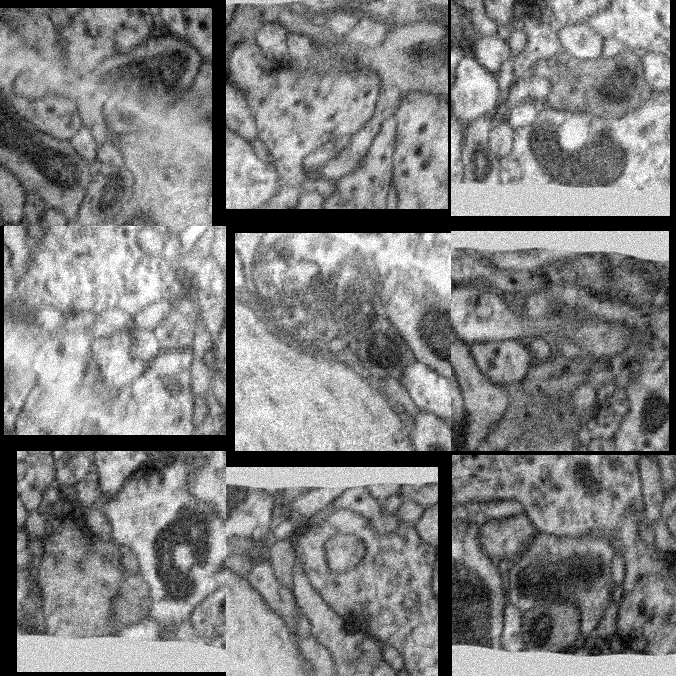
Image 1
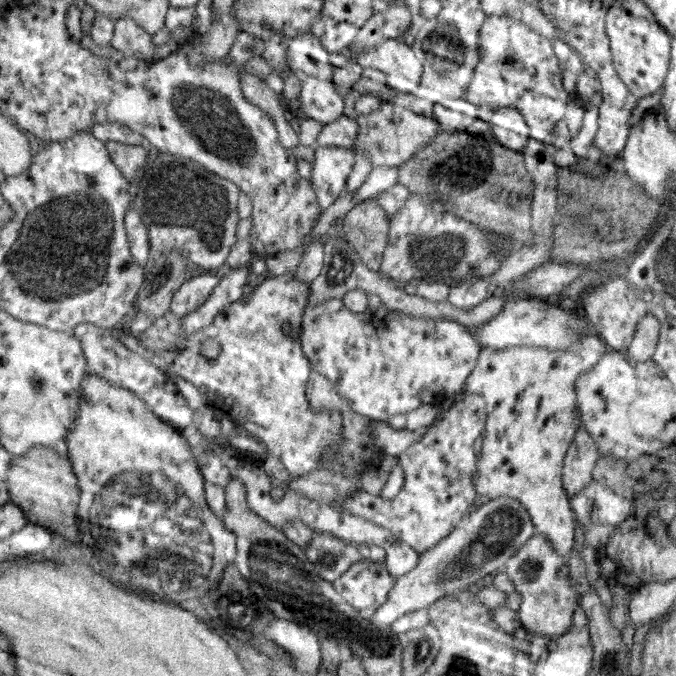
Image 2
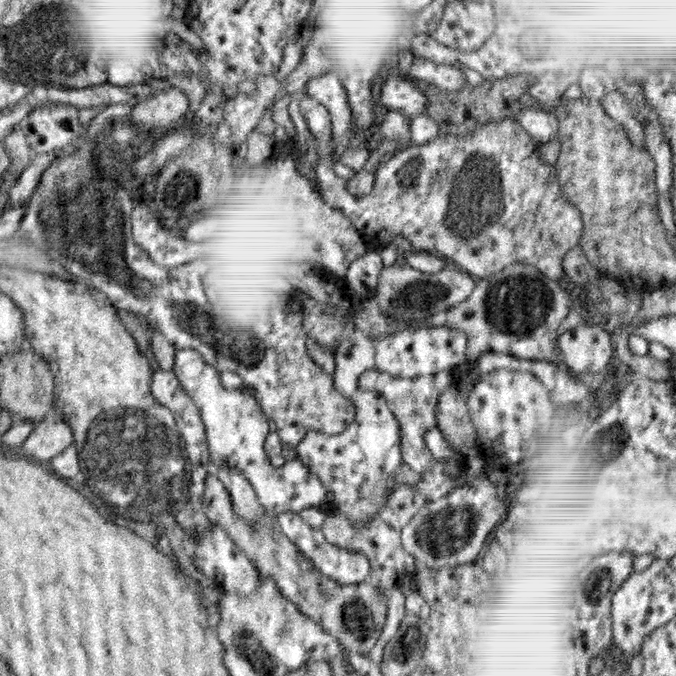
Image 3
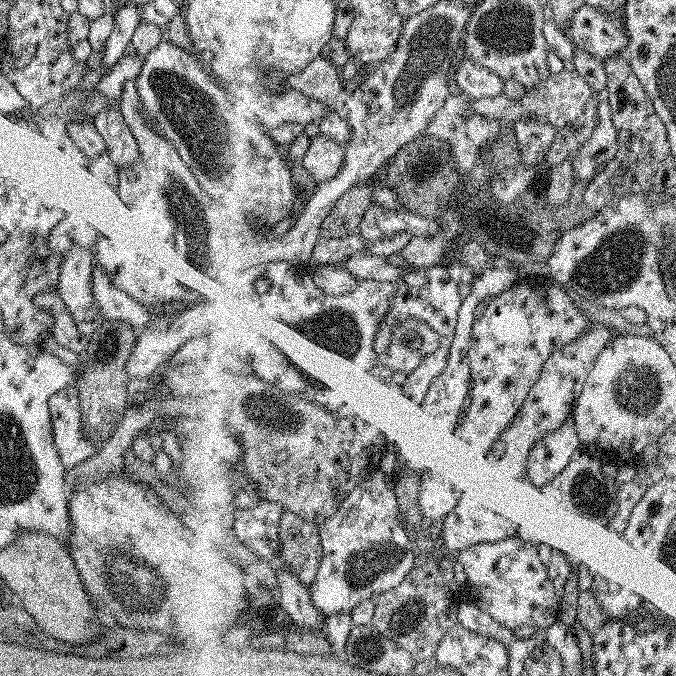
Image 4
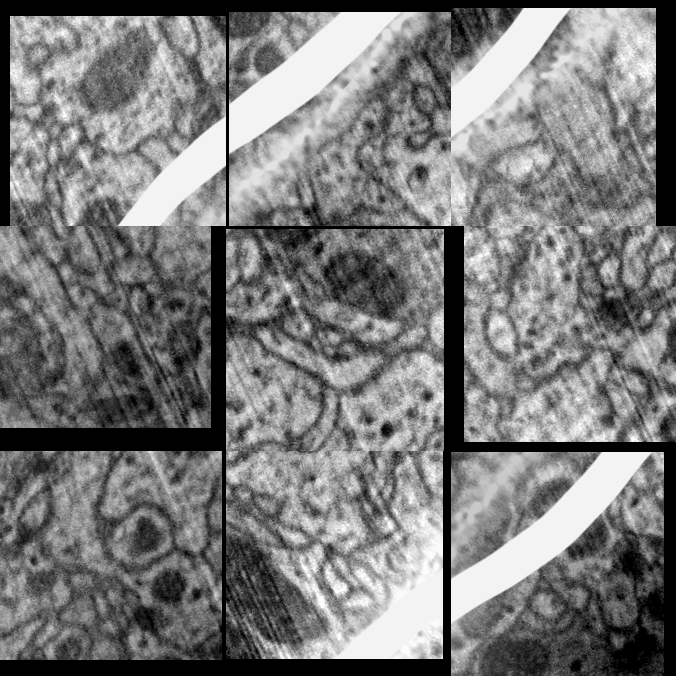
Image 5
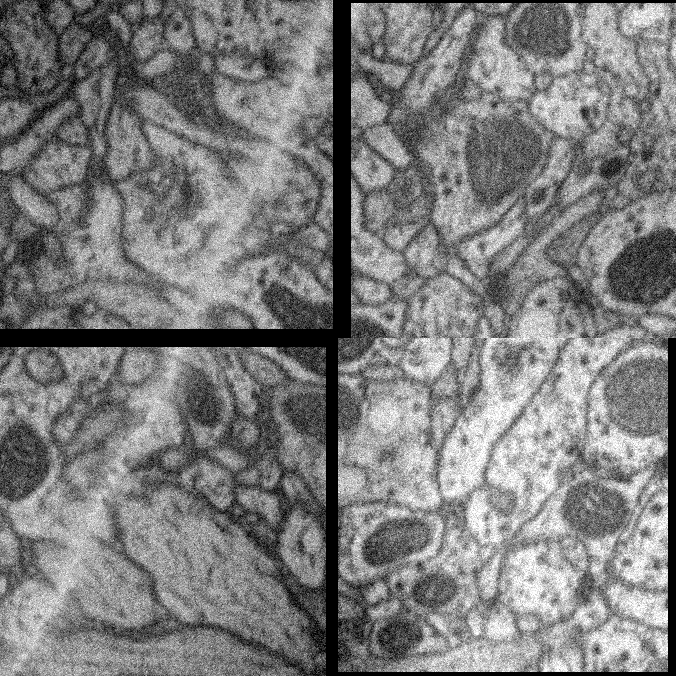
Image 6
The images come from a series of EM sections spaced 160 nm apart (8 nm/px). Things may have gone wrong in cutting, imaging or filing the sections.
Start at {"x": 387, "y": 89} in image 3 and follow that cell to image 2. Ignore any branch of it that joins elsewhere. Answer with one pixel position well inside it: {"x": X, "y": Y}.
{"x": 342, "y": 133}

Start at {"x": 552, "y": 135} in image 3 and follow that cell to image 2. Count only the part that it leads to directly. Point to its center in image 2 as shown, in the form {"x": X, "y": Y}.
{"x": 507, "y": 125}

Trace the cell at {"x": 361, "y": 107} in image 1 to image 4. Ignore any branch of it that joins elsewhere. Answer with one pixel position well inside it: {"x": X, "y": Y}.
{"x": 328, "y": 335}

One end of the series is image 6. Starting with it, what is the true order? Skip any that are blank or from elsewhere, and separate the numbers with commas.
6, 4, 5, 2, 1, 3

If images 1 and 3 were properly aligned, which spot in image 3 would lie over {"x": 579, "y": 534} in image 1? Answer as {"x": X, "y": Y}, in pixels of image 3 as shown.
{"x": 220, "y": 114}

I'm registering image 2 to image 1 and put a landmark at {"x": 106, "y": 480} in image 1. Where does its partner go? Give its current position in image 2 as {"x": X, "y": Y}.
{"x": 616, "y": 114}

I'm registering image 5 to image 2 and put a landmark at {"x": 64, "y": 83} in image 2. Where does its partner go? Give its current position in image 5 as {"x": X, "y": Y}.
{"x": 572, "y": 332}

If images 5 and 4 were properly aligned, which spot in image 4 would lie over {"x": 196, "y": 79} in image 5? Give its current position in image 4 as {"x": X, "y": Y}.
{"x": 108, "y": 286}

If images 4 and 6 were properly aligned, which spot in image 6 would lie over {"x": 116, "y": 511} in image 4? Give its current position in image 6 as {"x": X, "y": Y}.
{"x": 139, "y": 482}

